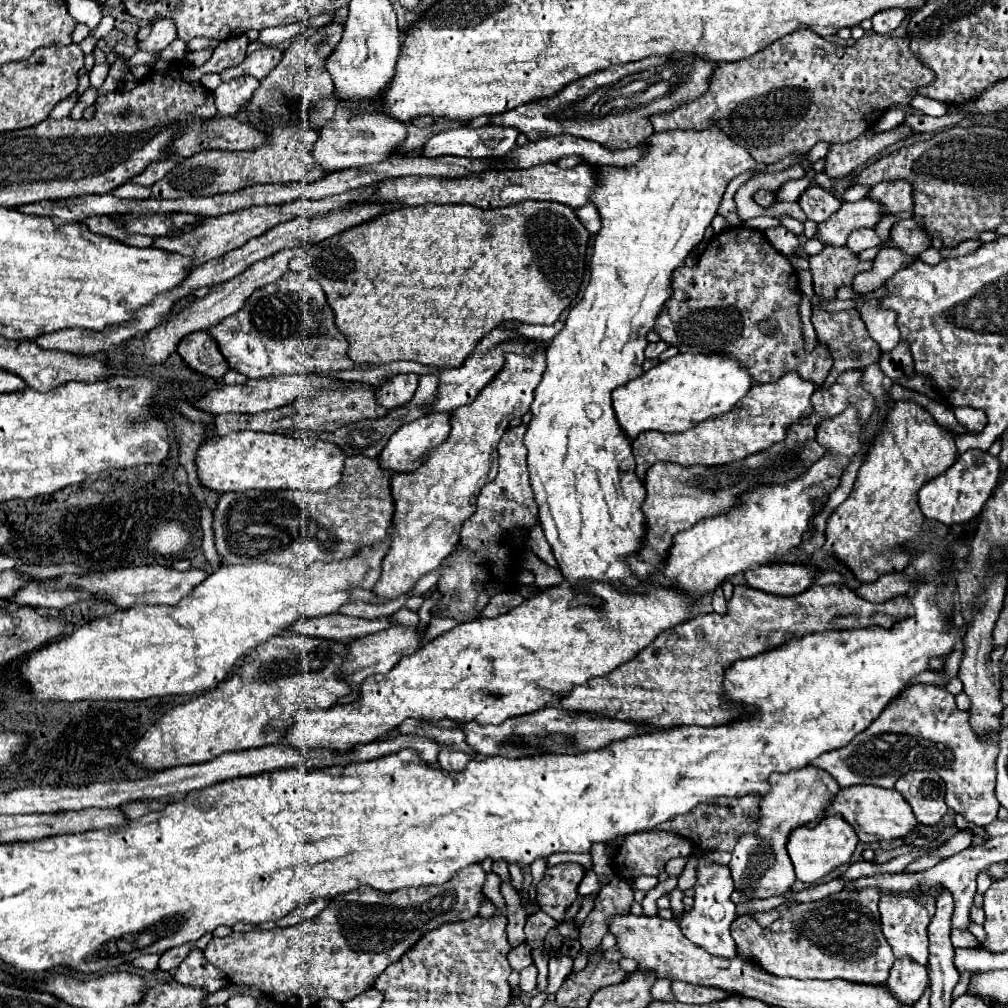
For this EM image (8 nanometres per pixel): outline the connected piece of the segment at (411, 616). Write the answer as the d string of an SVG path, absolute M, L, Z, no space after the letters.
M402 607L400 611L396 611L392 615L392 621L396 621L396 625L416 627L418 625L418 613Z

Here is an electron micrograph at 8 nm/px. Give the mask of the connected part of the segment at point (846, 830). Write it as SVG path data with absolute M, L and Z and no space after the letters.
M840 815L824 817L816 827L808 827L808 829L798 827L796 831L792 831L792 835L788 839L788 855L792 859L796 879L806 885L820 881L832 869L848 863L856 845L858 845L858 837L856 837L854 829Z

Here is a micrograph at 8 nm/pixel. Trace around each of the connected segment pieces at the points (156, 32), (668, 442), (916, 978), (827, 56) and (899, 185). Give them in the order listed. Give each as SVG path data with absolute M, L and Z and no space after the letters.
M160 19L160 21L156 21L156 23L152 25L150 35L148 35L144 41L138 41L138 49L158 53L158 51L162 51L164 47L168 47L174 39L176 39L174 21L170 21L170 19Z
M794 371L786 373L776 383L754 383L750 391L736 403L736 407L720 415L716 419L708 419L684 433L658 433L644 431L632 441L632 451L636 457L636 475L644 481L644 471L652 467L652 463L678 463L678 465L724 465L730 461L738 461L752 453L760 453L770 445L784 441L786 427L808 417L812 413L810 397L814 393L814 385L810 381L800 379Z
M898 959L890 969L890 977L886 985L888 989L892 989L892 995L900 1003L914 1005L922 997L928 985L926 967L908 959Z
M798 29L768 45L760 53L734 63L720 63L710 89L692 103L680 105L672 113L654 115L650 121L654 131L666 129L706 129L718 125L724 133L742 145L758 163L774 163L790 153L806 153L816 143L848 143L876 123L884 111L894 105L910 105L918 89L934 81L932 69L922 65L916 53L910 51L908 35L864 35L854 45L830 43L810 29Z
M886 181L872 187L870 199L876 199L884 205L886 215L894 215L898 211L912 209L912 185L908 181Z

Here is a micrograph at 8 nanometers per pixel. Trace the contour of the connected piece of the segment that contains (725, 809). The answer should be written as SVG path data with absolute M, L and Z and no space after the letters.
M748 795L748 797L720 797L716 805L698 805L692 813L686 813L684 817L672 817L672 821L666 821L664 825L658 825L656 831L672 831L688 837L702 849L710 851L732 851L738 837L744 833L754 833L758 827L760 817L760 797Z

